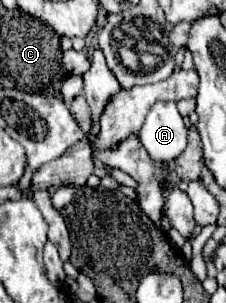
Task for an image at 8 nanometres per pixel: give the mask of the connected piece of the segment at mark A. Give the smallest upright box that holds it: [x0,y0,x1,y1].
[139,102,187,162]

